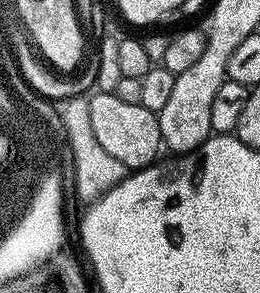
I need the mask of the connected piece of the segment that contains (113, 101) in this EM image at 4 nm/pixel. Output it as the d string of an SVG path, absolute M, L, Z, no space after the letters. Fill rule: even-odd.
M94 91L92 95L88 97L91 128L99 146L103 146L107 154L112 154L116 160L123 162L127 170L145 168L162 155L163 145L156 112L147 110L142 104L123 102L123 98L114 92Z

